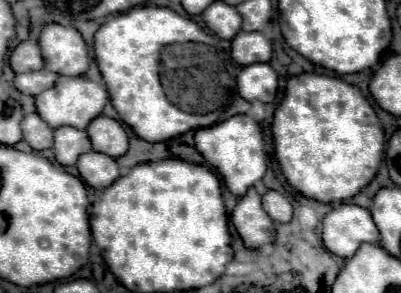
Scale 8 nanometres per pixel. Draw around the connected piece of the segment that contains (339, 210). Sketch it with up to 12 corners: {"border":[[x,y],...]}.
{"border":[[342,203],[324,217],[330,253],[348,259],[380,243],[368,209]]}

